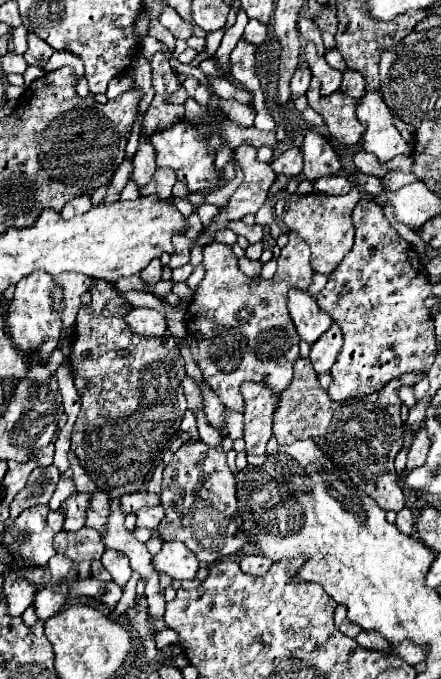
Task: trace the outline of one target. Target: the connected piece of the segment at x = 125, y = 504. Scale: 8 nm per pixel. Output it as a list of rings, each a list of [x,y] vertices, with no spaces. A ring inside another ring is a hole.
[[[130,493],[130,495],[124,495],[120,499],[120,509],[124,513],[136,513],[140,511],[142,507],[154,507],[160,503],[160,497],[158,495],[152,495],[152,493]]]

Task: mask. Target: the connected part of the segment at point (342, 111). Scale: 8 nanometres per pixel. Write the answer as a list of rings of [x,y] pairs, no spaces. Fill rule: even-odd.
[[[312,77],[306,99],[308,99],[308,105],[316,113],[322,115],[332,137],[336,137],[344,145],[354,145],[360,141],[366,125],[358,121],[358,117],[354,113],[356,101],[352,101],[352,97],[344,95],[342,91],[336,91],[332,95],[324,97],[320,93],[320,81],[316,77]]]

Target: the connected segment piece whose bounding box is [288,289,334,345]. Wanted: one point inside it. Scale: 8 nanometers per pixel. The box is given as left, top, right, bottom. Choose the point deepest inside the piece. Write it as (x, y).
(310, 322)

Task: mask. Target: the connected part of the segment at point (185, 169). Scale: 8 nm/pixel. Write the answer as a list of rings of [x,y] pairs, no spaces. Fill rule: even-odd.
[[[180,121],[170,129],[154,133],[150,137],[156,149],[156,167],[170,167],[178,181],[184,181],[188,191],[212,191],[218,185],[218,173],[214,169],[214,157],[206,149],[204,137],[192,129],[190,121]]]

